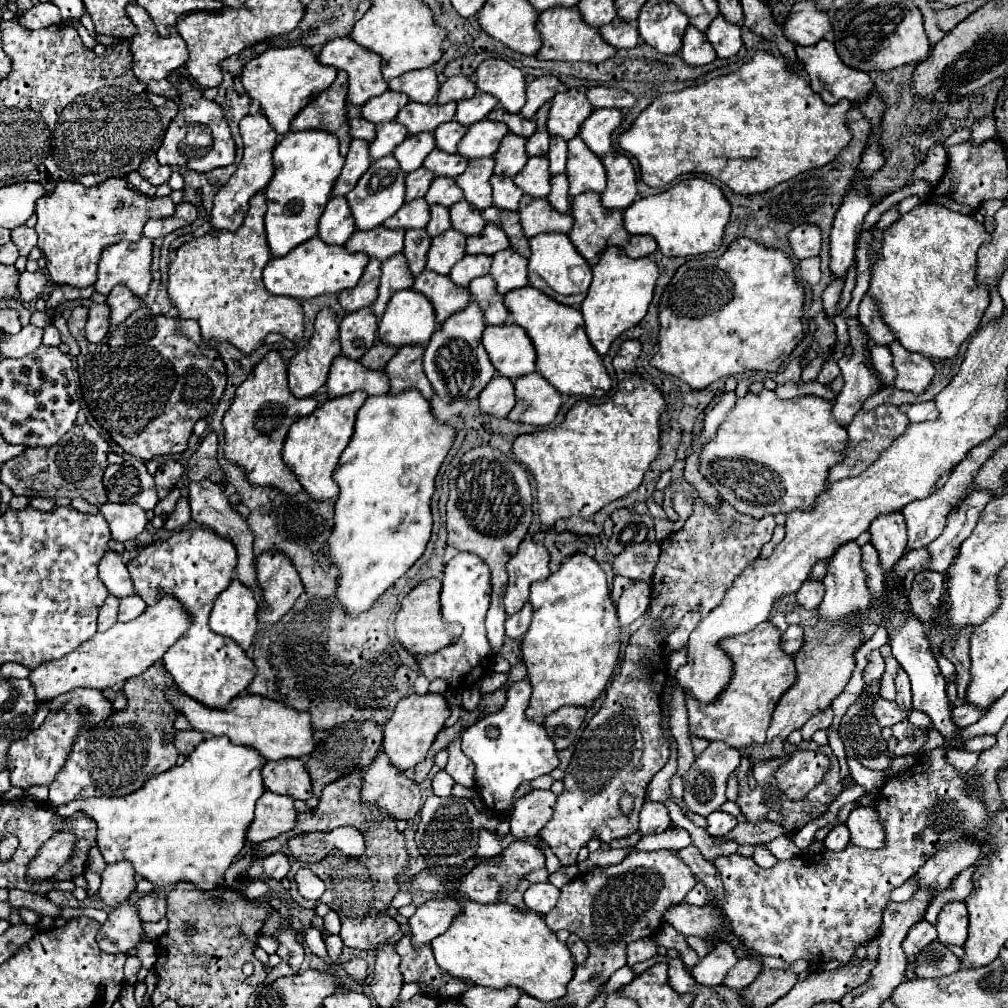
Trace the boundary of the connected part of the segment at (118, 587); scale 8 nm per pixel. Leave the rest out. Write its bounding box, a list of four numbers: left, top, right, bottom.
[98,550,136,598]

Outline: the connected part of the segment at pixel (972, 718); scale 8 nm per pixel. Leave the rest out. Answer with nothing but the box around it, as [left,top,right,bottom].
[952,704,986,728]

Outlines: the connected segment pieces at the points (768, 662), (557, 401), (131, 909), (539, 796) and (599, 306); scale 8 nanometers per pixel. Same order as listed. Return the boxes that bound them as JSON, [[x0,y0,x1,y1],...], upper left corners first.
[[686,620,796,750],[508,372,562,426],[96,902,142,954],[510,790,556,840],[582,246,658,354]]

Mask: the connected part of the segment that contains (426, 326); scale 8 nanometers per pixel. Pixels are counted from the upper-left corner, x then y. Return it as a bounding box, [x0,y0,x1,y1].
[378,290,436,346]

